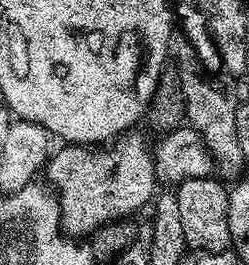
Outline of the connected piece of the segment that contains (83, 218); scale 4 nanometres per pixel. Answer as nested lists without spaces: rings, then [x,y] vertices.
[[[132,130],[111,141],[107,146],[89,146],[87,144],[65,143],[51,153],[46,165],[47,183],[54,189],[54,195],[60,202],[60,227],[73,238],[88,238],[97,232],[103,224],[115,220],[135,217],[139,208],[153,203],[158,192],[154,148],[140,130]]]

